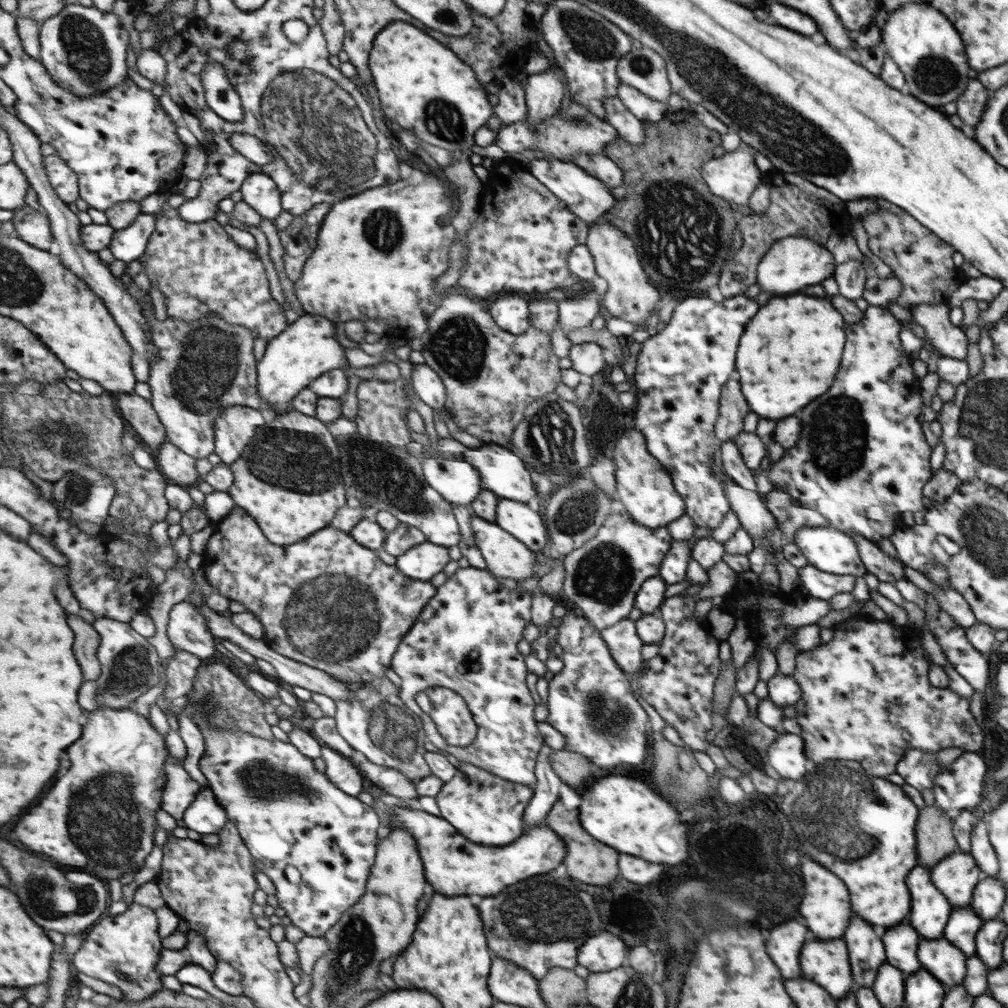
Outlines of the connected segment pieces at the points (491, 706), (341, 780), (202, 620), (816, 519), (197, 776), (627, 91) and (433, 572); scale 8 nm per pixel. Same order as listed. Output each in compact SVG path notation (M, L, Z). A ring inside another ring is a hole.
M474 567L458 568L455 573L438 587L437 594L429 601L428 607L420 614L411 631L404 636L392 660L392 674L401 687L403 702L422 722L427 740L435 746L454 755L459 762L469 762L505 780L529 785L535 790L538 781L536 764L544 746L544 735L535 720L535 704L527 686L527 664L525 655L519 652L517 644L523 640L523 632L531 620L533 588L517 586L515 591L497 582L497 577L486 569ZM445 687L463 695L478 726L478 735L473 744L456 747L439 734L435 722L429 718L421 705L415 702L420 692L428 688Z
M325 744L322 745L322 757L327 765L325 773L333 784L350 796L357 797L363 792L363 772L351 759Z
M181 602L170 612L167 636L178 650L188 650L203 660L217 654L215 635L208 625L208 618L190 603Z
M773 488L767 493L764 504L775 517L777 528L791 542L795 539L795 532L801 527L829 527L828 520L816 509L801 508L783 488Z
M181 709L179 713L176 712L176 717L179 722L178 735L186 748L186 756L182 761L183 768L199 784L201 790L206 789L209 782L199 769L199 760L205 751L205 738L185 710Z
M623 83L619 84L619 92L616 97L634 118L649 126L659 124L667 109L665 102L650 99L632 86Z
M424 542L397 557L397 568L415 580L429 581L445 570L451 562L449 548L432 542Z

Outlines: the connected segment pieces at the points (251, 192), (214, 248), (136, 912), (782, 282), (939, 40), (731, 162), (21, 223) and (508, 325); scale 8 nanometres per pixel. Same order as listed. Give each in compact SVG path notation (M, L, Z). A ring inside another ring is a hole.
M253 173L245 179L240 192L242 200L250 204L263 218L275 220L283 212L281 192L272 176Z
M173 203L167 205L157 215L158 219L156 222L156 229L152 234L151 240L149 241L149 244L146 248L147 252L145 254L145 273L146 276L150 279L151 286L158 288L164 295L164 302L166 305L166 312L168 317L171 317L171 319L179 319L185 322L195 322L199 321L201 317L205 317L205 315L211 315L212 312L216 312L216 314L219 315L219 317L225 319L225 321L231 322L233 325L241 325L251 331L251 333L255 335L255 338L264 339L267 342L271 339L275 339L275 337L279 337L281 333L283 333L285 329L290 326L289 322L287 322L287 316L285 316L284 306L279 304L279 302L273 298L273 294L271 294L271 288L269 288L269 280L267 280L267 274L265 274L267 270L265 270L265 266L263 266L261 258L259 258L255 252L251 252L250 250L239 246L237 241L234 241L229 236L229 233L225 230L225 227L221 226L217 220L211 219L210 221L202 223L190 223L181 216L178 206L174 205Z
M132 902L124 913L108 916L97 922L89 930L89 936L73 956L72 962L79 973L84 972L123 990L125 996L112 999L112 1003L118 1001L133 1004L147 1000L154 992L163 990L163 974L157 971L163 952L161 941L160 919L156 915L156 909Z
M781 237L761 257L756 268L756 283L760 290L775 294L797 292L801 288L807 291L819 287L820 282L832 276L836 268L837 260L833 259L833 252L829 252L817 241L809 240L807 237Z
M905 3L888 11L880 30L884 52L903 73L903 94L917 96L929 106L941 106L955 101L967 84L967 60L963 54L963 39L953 25L927 3Z
M735 149L704 164L704 183L729 204L748 204L749 195L764 178L753 163L754 154Z
M26 205L25 208L15 210L12 221L18 236L29 244L45 250L51 248L54 236L50 225L50 218L45 212L34 210Z
M503 296L487 308L501 329L521 335L531 328L532 320L529 318L532 318L532 314L529 314L529 303L519 296Z

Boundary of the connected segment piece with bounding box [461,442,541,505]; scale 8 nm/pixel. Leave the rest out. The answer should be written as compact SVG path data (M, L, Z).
M482 442L480 447L468 448L461 456L463 460L467 460L469 464L473 464L473 466L480 471L485 488L492 490L501 498L535 505L539 496L541 496L541 494L537 492L537 488L535 488L533 478L529 477L530 471L527 465L522 458L516 453L513 453L509 447Z

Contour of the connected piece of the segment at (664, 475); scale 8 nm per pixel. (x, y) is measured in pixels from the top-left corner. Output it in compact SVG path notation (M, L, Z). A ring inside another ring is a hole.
M631 427L615 443L612 453L616 480L615 499L619 500L634 521L647 528L659 528L679 518L685 510L684 499L672 483L668 471L648 452L644 433Z

